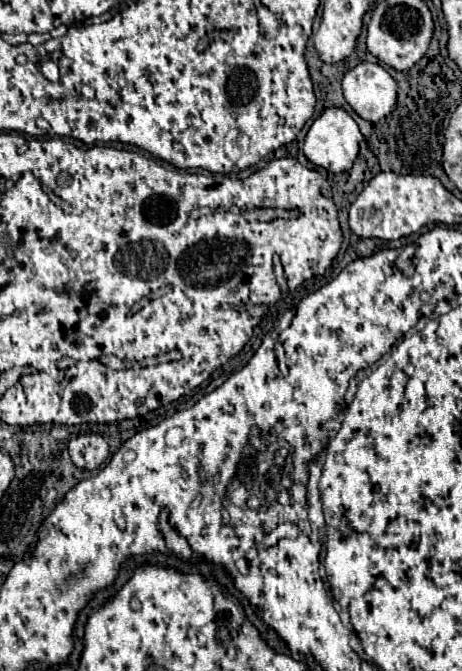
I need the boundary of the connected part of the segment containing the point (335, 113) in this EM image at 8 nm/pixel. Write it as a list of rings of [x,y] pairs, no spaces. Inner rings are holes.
[[[327,108],[309,128],[303,144],[303,152],[315,166],[323,166],[329,172],[345,172],[353,166],[357,154],[359,154],[359,142],[361,132],[357,122],[343,110],[343,108]]]

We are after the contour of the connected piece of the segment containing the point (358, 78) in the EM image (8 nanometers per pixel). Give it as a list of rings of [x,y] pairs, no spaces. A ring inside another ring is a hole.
[[[361,62],[343,76],[343,94],[361,118],[377,122],[393,110],[397,82],[381,64]]]

